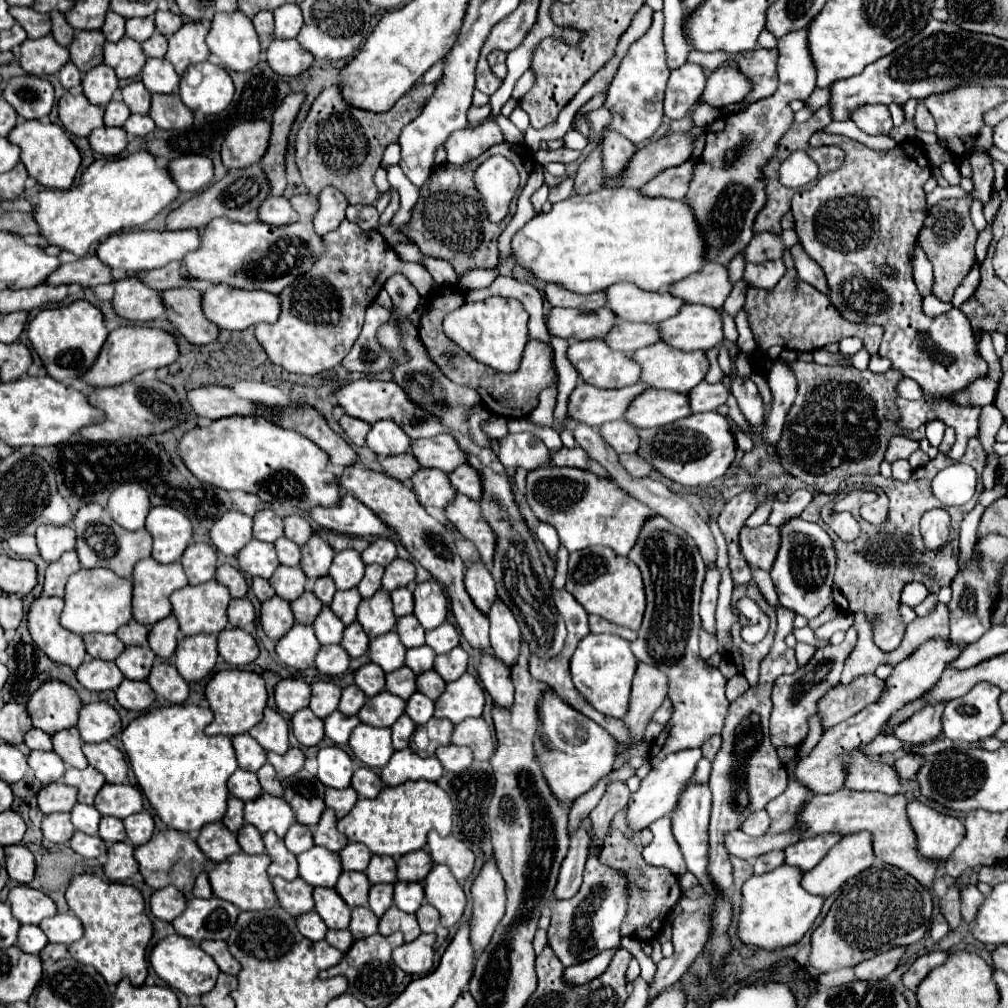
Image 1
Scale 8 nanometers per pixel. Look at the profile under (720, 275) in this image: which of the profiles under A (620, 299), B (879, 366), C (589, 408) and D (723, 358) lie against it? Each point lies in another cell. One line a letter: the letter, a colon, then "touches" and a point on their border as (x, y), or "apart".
A: touches (675, 296)
B: apart
C: apart
D: apart

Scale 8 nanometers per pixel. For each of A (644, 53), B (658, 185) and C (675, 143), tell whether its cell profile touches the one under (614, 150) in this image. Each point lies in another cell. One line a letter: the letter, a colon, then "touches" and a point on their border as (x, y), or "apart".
A: touches (623, 135)
B: apart
C: touches (623, 165)

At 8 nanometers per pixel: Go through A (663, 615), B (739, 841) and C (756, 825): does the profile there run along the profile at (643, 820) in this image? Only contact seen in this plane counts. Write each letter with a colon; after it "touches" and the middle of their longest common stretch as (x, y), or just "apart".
A: touches (675, 752)
B: apart
C: apart

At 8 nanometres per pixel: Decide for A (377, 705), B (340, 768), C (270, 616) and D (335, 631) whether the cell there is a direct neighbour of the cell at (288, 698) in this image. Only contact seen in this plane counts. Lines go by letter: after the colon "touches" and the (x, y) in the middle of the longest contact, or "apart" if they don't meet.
A: apart
B: apart
C: apart
D: apart

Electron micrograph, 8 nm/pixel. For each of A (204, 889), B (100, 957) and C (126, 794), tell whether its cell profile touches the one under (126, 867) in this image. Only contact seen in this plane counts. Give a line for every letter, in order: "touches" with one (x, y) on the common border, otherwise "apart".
A: apart
B: touches (117, 881)
C: apart

